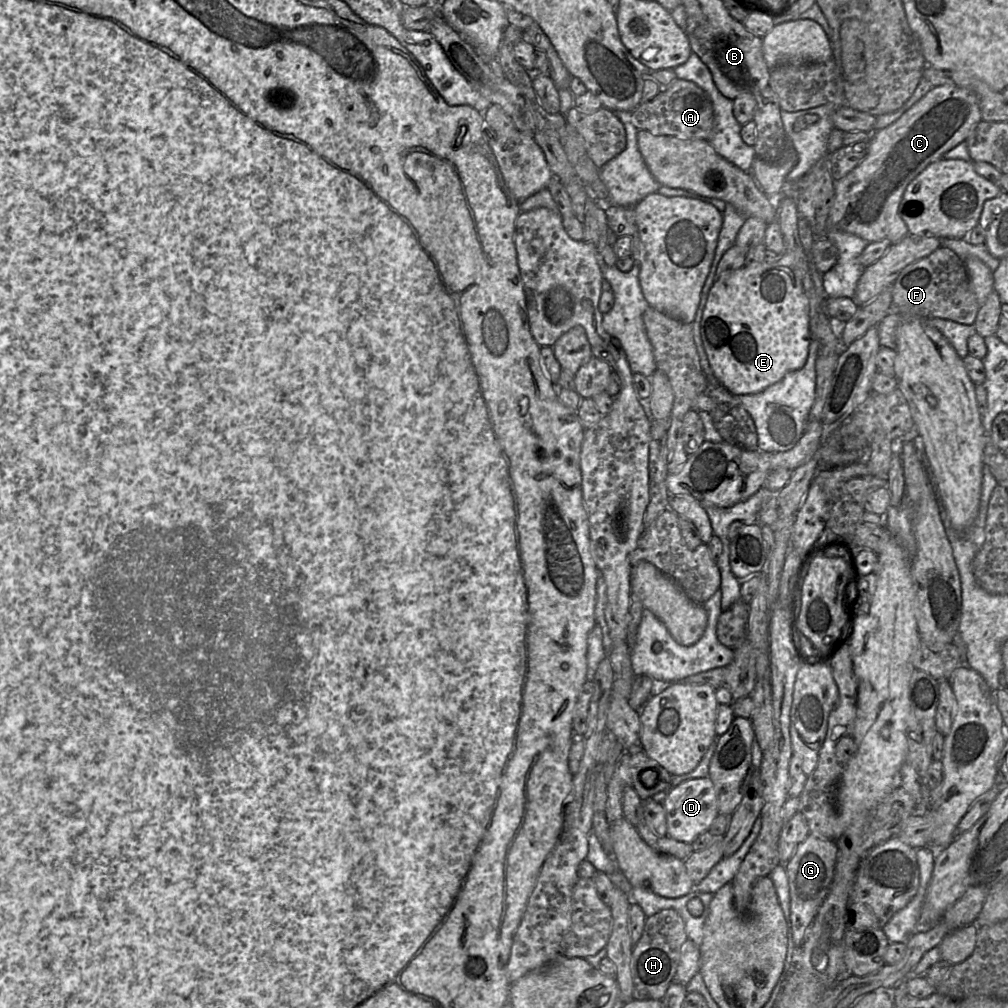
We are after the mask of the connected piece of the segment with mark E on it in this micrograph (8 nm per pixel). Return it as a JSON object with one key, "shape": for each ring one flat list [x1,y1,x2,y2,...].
{"shape":[[785,253,778,261,773,263,764,261,758,264,746,265,736,270,723,272,715,279,708,293,701,320,701,339,714,377,733,395,757,394,781,381,787,373,801,369,807,362,809,345,812,340,809,321,809,301,804,293,801,279,795,273,792,255]]}

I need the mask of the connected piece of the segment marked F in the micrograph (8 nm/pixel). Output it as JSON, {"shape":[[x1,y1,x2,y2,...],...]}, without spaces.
{"shape":[[943,246,900,273,892,286,892,301,893,310,903,316,940,318,964,325,974,324,981,307,971,288,964,260]]}

